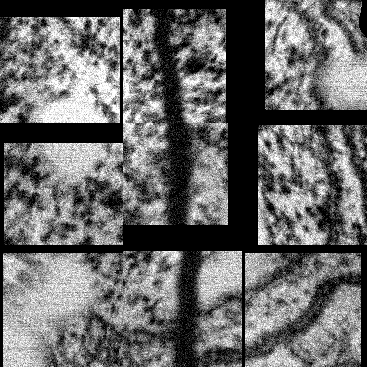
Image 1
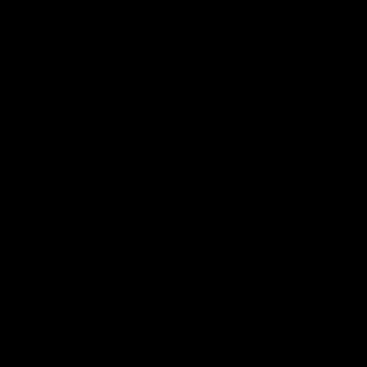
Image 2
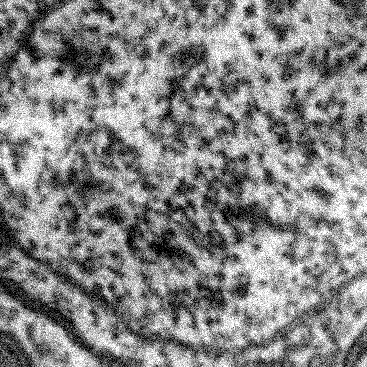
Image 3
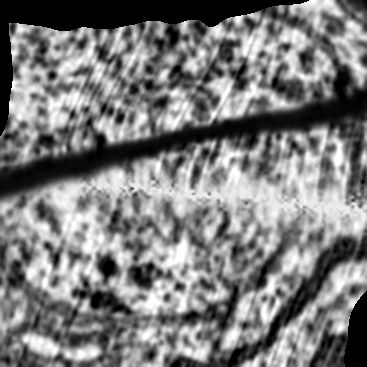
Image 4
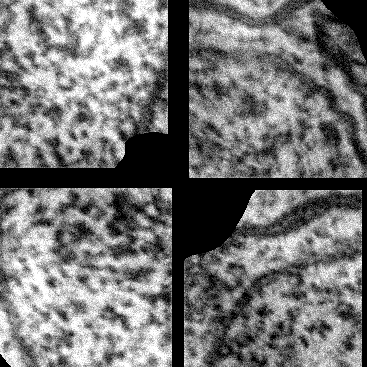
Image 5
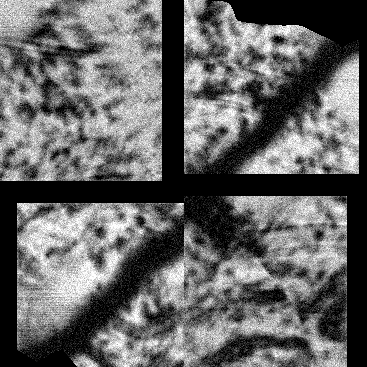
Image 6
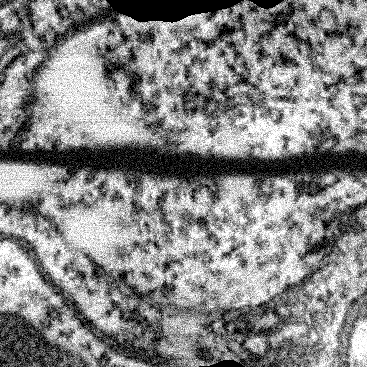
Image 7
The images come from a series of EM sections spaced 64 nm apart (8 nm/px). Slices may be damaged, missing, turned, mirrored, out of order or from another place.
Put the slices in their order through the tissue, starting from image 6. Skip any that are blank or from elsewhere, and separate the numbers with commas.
6, 3, 4, 7, 1, 5

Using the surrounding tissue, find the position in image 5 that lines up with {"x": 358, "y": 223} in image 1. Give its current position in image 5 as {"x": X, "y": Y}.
{"x": 315, "y": 51}

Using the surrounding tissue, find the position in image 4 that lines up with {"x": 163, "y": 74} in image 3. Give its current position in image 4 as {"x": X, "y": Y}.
{"x": 216, "y": 97}

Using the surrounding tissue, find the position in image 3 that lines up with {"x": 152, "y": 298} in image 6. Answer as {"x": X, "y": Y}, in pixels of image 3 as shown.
{"x": 138, "y": 307}

